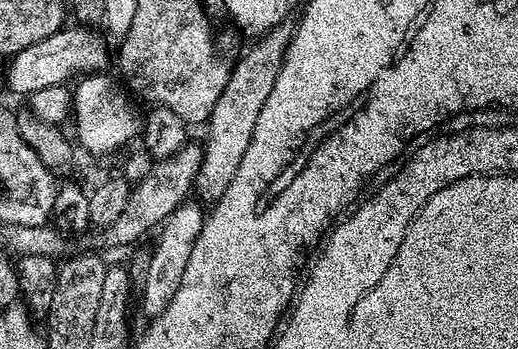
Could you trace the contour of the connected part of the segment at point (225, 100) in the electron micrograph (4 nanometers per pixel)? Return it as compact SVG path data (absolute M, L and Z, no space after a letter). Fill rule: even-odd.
M289 24L268 30L254 41L257 43L238 62L232 63L227 88L223 88L219 100L215 100L215 108L211 108L211 116L204 127L202 166L193 184L193 190L202 198L197 197L202 203L218 202L223 192L227 192L227 184L235 180L243 152L247 152L247 144L251 144L255 120L259 120L259 112L263 112L263 104L267 104L267 96L271 96L271 88L275 88L275 76L279 76L293 31L294 27Z

